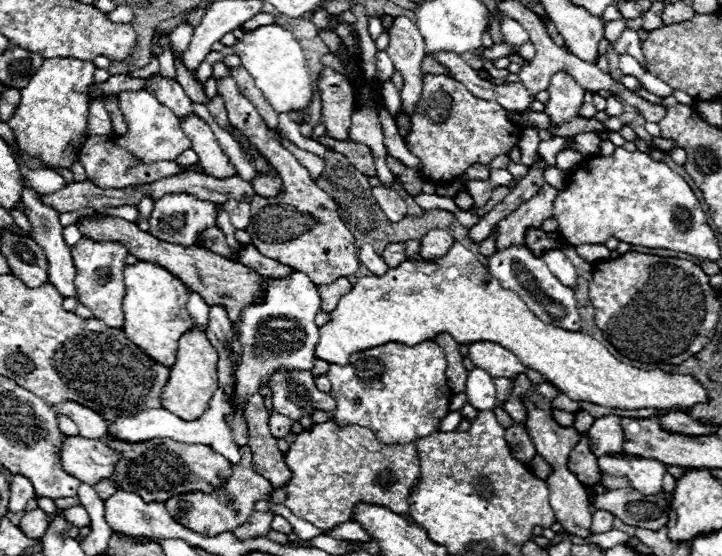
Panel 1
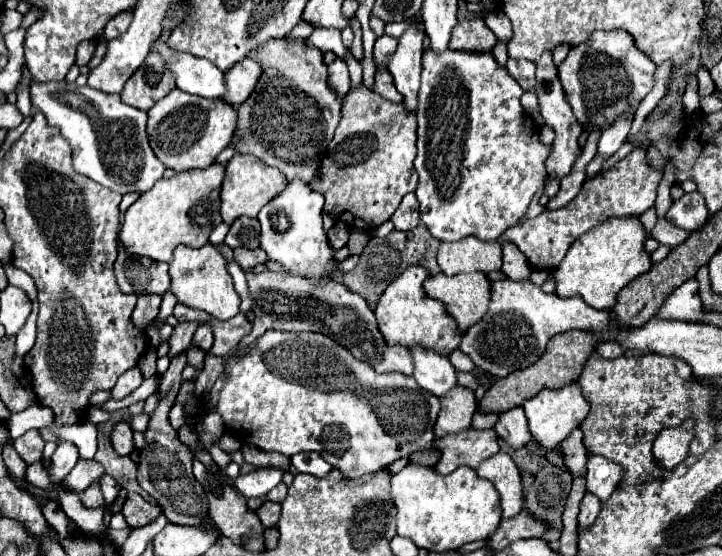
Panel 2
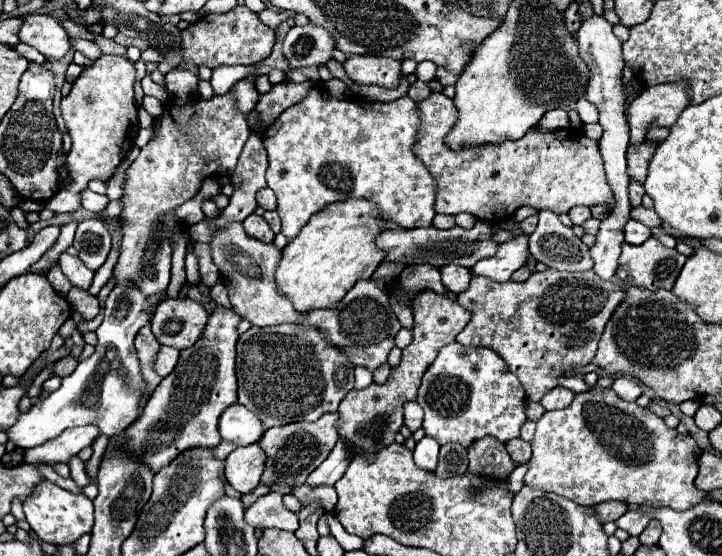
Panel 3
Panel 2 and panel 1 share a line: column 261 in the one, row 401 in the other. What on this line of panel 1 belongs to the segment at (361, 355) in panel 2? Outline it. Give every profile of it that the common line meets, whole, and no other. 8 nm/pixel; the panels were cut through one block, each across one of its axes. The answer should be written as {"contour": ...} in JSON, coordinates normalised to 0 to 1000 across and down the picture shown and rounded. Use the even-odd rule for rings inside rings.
{"contour":[[[380,665],[371,683],[377,701],[377,741],[388,741],[404,755],[416,745],[432,745],[440,737],[465,737],[465,719],[438,698],[429,665]]]}

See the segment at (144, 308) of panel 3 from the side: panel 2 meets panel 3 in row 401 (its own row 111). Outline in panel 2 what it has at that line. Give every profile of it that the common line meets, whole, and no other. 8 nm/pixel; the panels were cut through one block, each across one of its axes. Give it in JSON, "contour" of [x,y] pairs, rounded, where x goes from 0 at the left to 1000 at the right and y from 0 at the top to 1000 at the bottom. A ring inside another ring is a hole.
{"contour":[[[86,144],[86,147],[61,147],[61,151],[44,147],[42,173],[44,173],[44,191],[53,194],[55,201],[61,201],[66,223],[80,227],[86,234],[86,245],[97,255],[100,295],[108,313],[116,313],[163,349],[175,349],[175,345],[186,345],[186,342],[197,349],[197,345],[208,342],[216,331],[216,324],[224,320],[227,295],[213,281],[213,273],[205,259],[205,241],[202,241],[205,205],[172,187],[166,180],[166,169],[147,169],[133,158],[105,155],[100,147]]]}

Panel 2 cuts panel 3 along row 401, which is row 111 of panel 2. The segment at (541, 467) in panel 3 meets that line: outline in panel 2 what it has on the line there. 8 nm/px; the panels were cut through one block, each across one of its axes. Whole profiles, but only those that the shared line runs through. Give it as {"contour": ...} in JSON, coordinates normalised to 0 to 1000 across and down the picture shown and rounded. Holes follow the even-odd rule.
{"contour":[[[864,54],[820,58],[809,79],[792,83],[784,108],[773,119],[773,140],[784,162],[798,216],[820,230],[842,230],[875,187],[878,194],[906,155],[909,115],[886,94],[875,65]]]}

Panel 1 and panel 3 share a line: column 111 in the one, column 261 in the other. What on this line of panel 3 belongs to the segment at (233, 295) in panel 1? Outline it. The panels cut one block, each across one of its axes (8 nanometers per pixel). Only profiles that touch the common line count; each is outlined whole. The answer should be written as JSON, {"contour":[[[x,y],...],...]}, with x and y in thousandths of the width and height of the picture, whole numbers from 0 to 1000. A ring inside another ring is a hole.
{"contour":[[[343,388],[341,396],[335,396],[335,406],[341,414],[343,424],[355,428],[355,432],[366,432],[366,435],[377,435],[380,432],[380,417],[374,414],[374,406],[368,403],[368,396],[363,388]]]}

